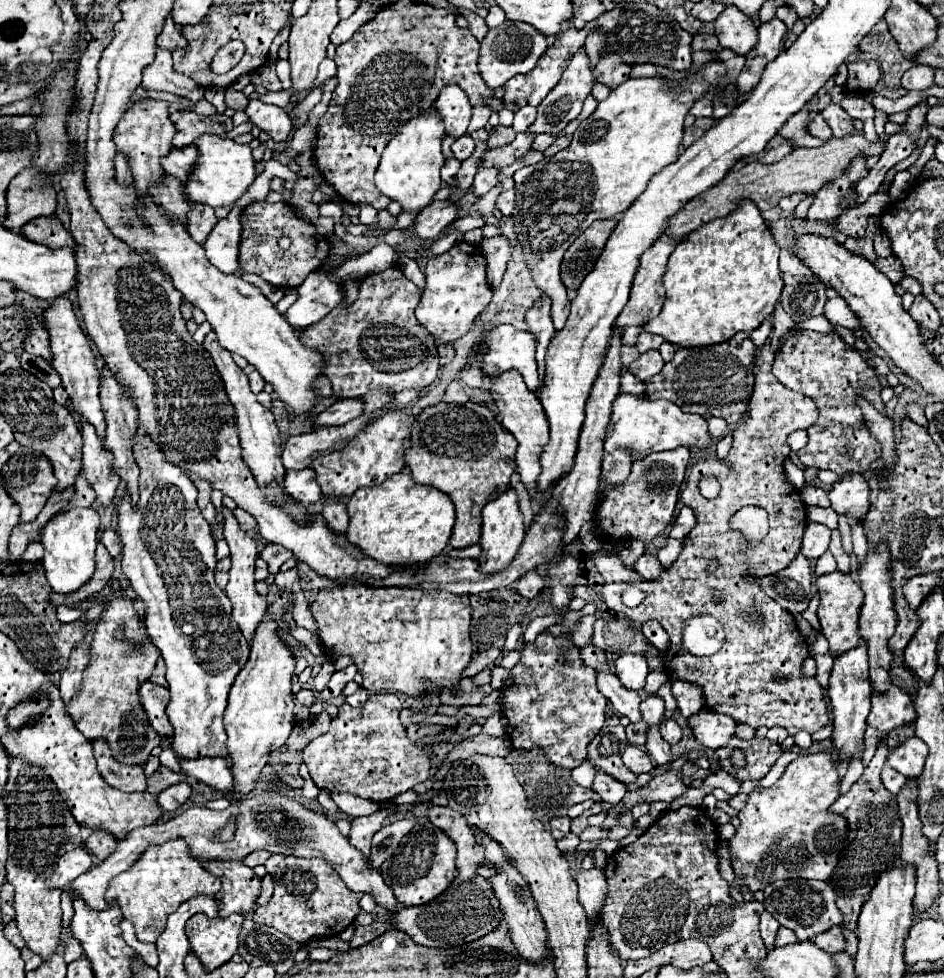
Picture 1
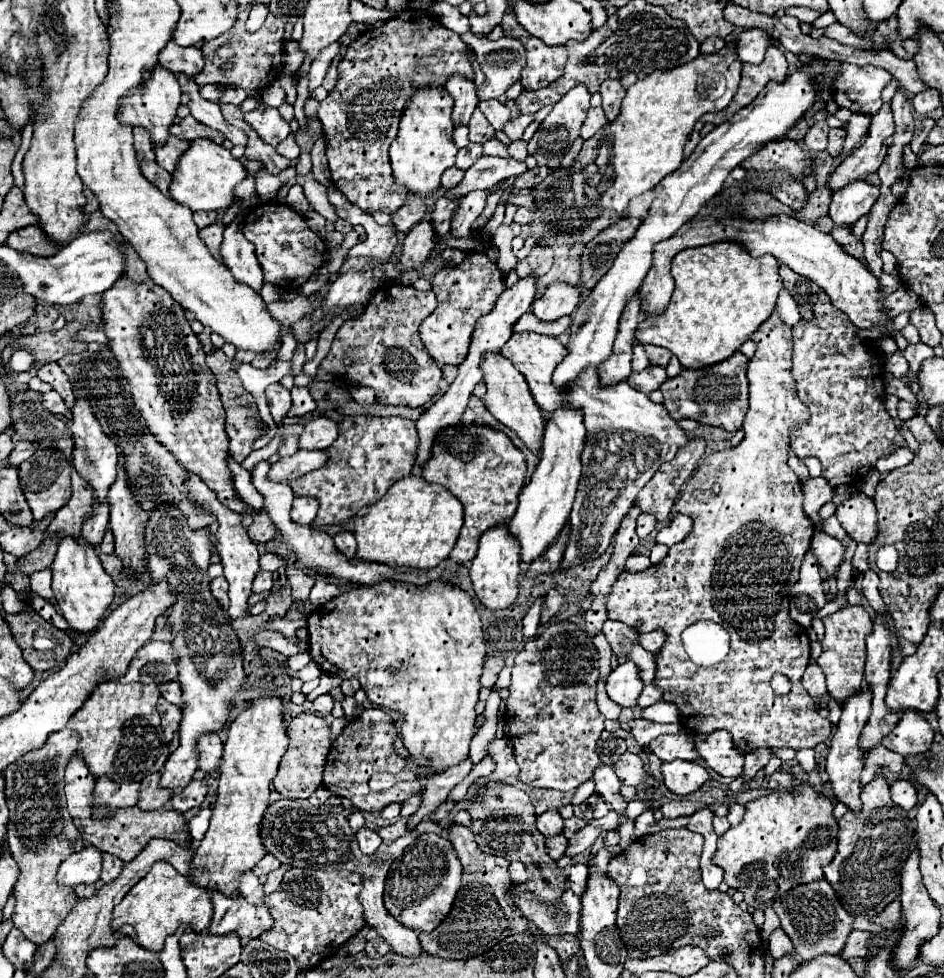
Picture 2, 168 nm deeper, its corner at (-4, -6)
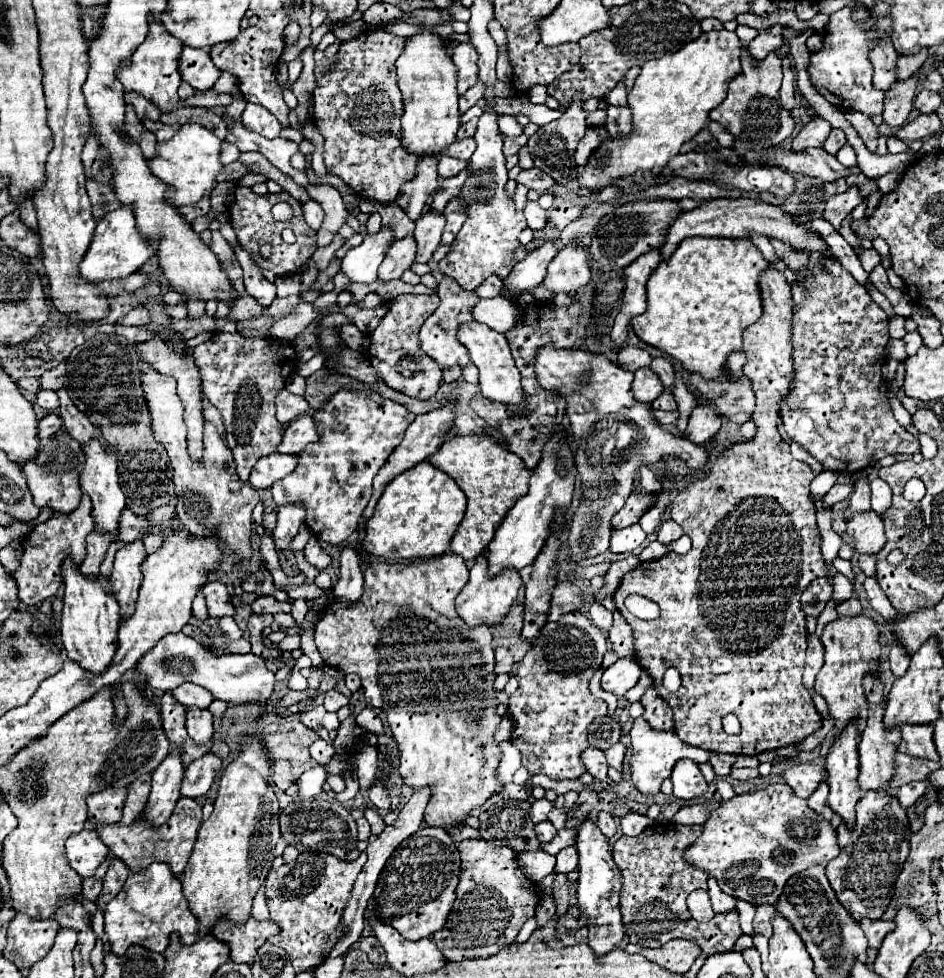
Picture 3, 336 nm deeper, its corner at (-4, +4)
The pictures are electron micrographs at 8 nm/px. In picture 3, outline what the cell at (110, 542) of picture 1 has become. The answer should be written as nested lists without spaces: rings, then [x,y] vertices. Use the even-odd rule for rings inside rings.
[[[124,509],[124,511],[122,511],[120,533],[118,533],[118,539],[120,539],[122,543],[126,543],[126,541],[136,541],[138,537],[148,535],[148,533],[152,533],[152,525],[146,523],[146,519],[134,515],[130,509]]]

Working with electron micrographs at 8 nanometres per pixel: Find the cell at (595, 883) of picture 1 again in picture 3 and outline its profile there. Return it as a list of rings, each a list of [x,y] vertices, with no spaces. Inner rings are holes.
[[[566,847],[556,855],[558,863],[556,863],[556,871],[558,873],[570,873],[578,867],[578,851],[574,847]]]

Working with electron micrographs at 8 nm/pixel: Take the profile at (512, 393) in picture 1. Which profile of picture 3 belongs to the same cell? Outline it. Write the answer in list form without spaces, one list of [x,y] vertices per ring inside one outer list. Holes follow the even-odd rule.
[[[468,321],[466,325],[460,325],[458,329],[458,341],[468,349],[470,361],[480,369],[480,391],[484,397],[504,403],[504,405],[522,405],[524,401],[524,393],[520,387],[520,373],[514,365],[514,359],[510,355],[510,347],[508,341],[502,333],[490,329],[484,323],[478,321]]]

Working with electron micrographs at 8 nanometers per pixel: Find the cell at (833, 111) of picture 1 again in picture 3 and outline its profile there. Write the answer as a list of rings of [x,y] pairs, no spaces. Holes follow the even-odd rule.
[[[832,129],[830,137],[828,137],[826,143],[824,143],[824,151],[830,153],[830,155],[836,155],[844,143],[846,143],[844,131],[842,131],[842,129]]]

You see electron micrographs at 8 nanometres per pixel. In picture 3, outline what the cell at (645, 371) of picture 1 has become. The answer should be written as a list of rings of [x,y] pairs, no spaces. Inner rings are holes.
[[[638,369],[634,375],[636,377],[632,383],[632,393],[634,393],[636,401],[652,403],[664,391],[662,383],[658,381],[658,377],[652,369]]]

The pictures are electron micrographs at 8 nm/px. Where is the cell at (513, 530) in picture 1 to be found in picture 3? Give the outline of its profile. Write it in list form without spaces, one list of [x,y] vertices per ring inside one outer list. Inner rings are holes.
[[[486,555],[476,557],[476,565],[470,569],[470,581],[466,583],[466,587],[460,591],[460,595],[456,597],[456,613],[466,621],[466,625],[470,627],[478,627],[478,625],[500,625],[502,619],[508,615],[518,589],[522,585],[522,579],[518,575],[518,571],[514,569],[506,569],[500,575],[496,575],[494,579],[488,577],[488,561]]]

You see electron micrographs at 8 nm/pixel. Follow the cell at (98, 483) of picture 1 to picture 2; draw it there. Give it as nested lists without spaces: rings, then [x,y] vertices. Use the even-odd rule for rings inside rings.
[[[108,501],[106,503],[98,503],[98,505],[92,505],[92,513],[86,517],[86,523],[82,525],[82,537],[92,543],[92,545],[98,545],[108,529],[108,519],[110,519],[110,505]]]

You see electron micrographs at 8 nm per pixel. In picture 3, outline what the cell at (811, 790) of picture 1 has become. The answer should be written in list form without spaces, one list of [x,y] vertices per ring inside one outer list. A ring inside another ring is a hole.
[[[768,785],[766,789],[736,795],[730,801],[722,801],[718,809],[710,811],[710,815],[704,821],[704,831],[686,851],[684,859],[686,863],[694,865],[696,869],[706,871],[710,877],[714,877],[720,885],[720,889],[726,895],[732,895],[736,899],[748,901],[752,905],[768,903],[774,905],[788,881],[788,877],[800,873],[802,869],[808,869],[812,865],[826,865],[830,859],[838,857],[840,847],[836,843],[836,831],[832,825],[818,813],[814,813],[804,799],[794,797],[788,785]]]

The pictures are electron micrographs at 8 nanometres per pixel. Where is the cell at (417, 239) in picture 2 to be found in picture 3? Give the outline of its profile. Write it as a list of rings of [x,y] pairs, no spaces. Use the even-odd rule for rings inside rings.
[[[412,235],[398,239],[386,259],[382,261],[380,269],[378,269],[378,281],[392,281],[392,279],[400,279],[402,273],[414,263],[416,257],[416,241]]]

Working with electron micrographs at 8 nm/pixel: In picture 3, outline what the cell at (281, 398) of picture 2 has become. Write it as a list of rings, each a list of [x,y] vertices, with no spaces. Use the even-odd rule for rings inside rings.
[[[282,389],[276,397],[276,419],[286,425],[286,423],[292,423],[294,419],[298,419],[300,415],[304,415],[308,411],[308,403],[304,397],[298,397],[298,395],[292,395],[288,393],[286,389]]]

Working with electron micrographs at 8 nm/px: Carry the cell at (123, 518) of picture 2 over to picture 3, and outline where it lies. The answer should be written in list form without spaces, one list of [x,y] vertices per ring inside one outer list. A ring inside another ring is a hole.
[[[140,539],[134,541],[134,543],[126,543],[116,553],[116,561],[114,561],[114,571],[112,571],[110,583],[112,583],[114,599],[120,605],[120,621],[124,621],[126,617],[130,617],[134,613],[138,589],[140,589],[140,583],[142,583],[140,565],[146,559],[146,555],[148,553],[146,553],[146,549],[144,549]]]

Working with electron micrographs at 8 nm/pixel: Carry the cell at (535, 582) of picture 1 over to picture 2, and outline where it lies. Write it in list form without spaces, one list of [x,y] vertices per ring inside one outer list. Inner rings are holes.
[[[548,589],[542,601],[542,617],[540,617],[542,623],[548,623],[560,611],[562,603],[564,603],[564,597],[556,589]]]

